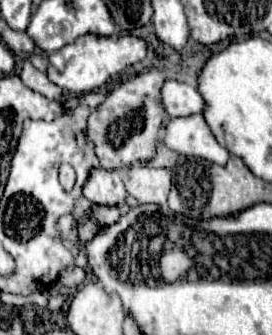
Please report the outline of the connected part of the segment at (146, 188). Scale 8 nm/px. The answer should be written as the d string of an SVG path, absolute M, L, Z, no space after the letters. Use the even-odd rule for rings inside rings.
M134 163L126 169L124 185L138 203L166 203L172 185L172 171L168 167Z

